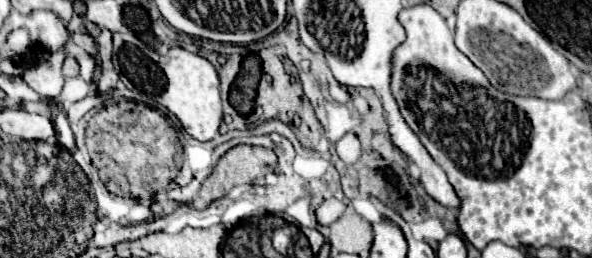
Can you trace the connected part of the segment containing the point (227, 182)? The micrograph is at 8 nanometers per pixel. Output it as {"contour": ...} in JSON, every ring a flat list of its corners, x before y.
{"contour":[[249,145,233,147,219,159,217,167,203,183,201,193,195,199,193,207,205,209,213,201,225,197,235,185,243,185,253,179,265,177,271,165,277,165,277,155,273,149,249,147]]}

